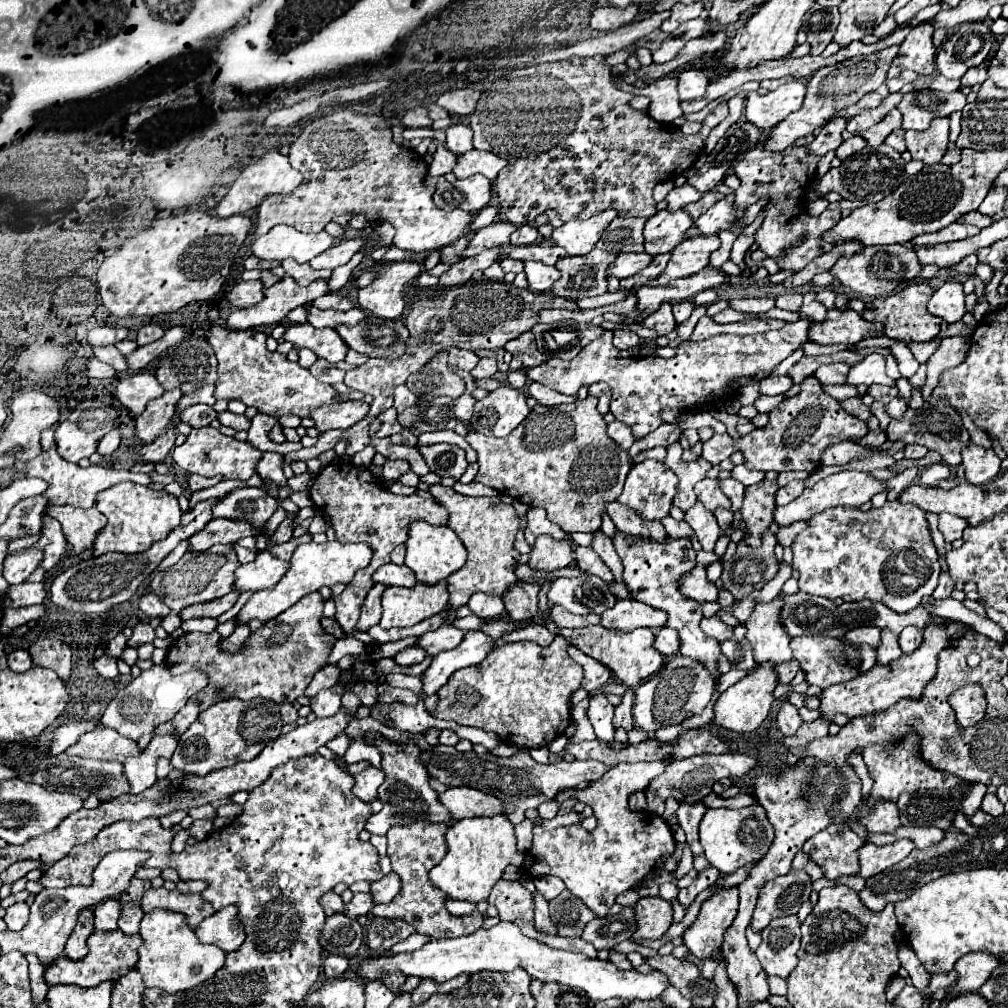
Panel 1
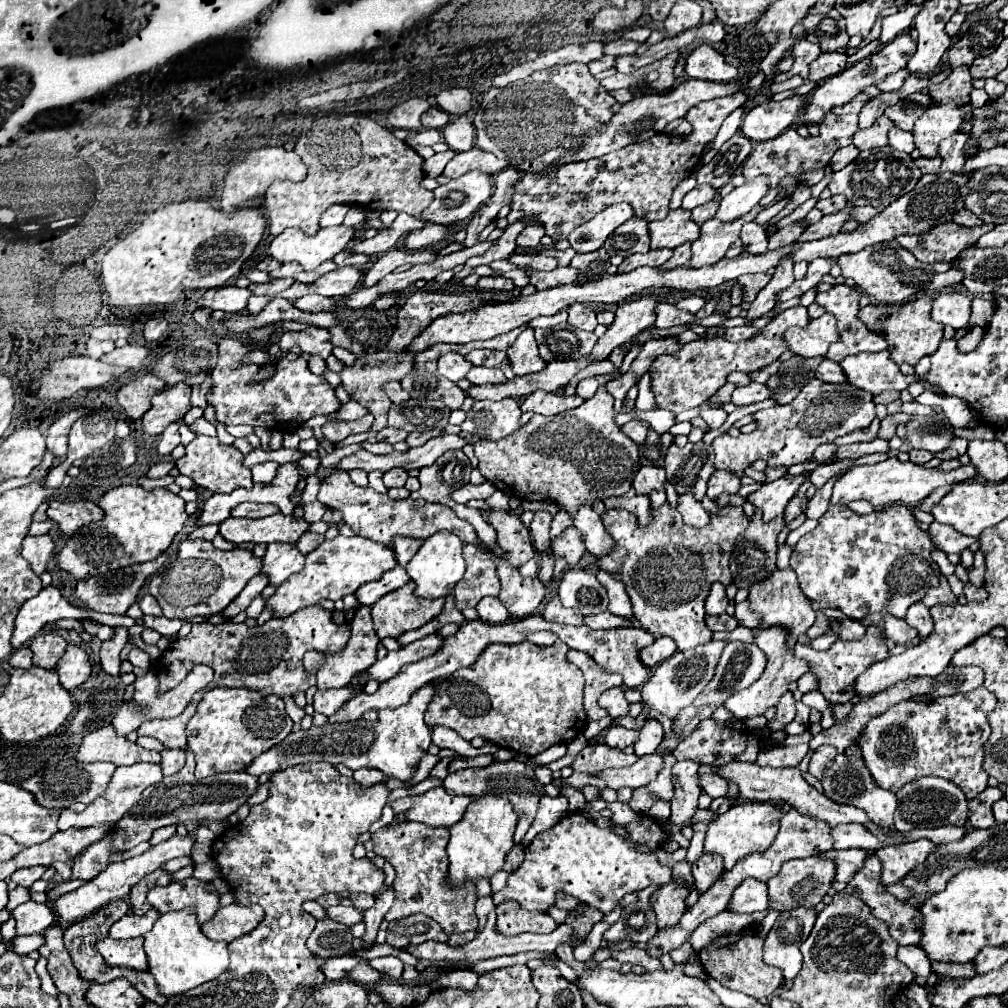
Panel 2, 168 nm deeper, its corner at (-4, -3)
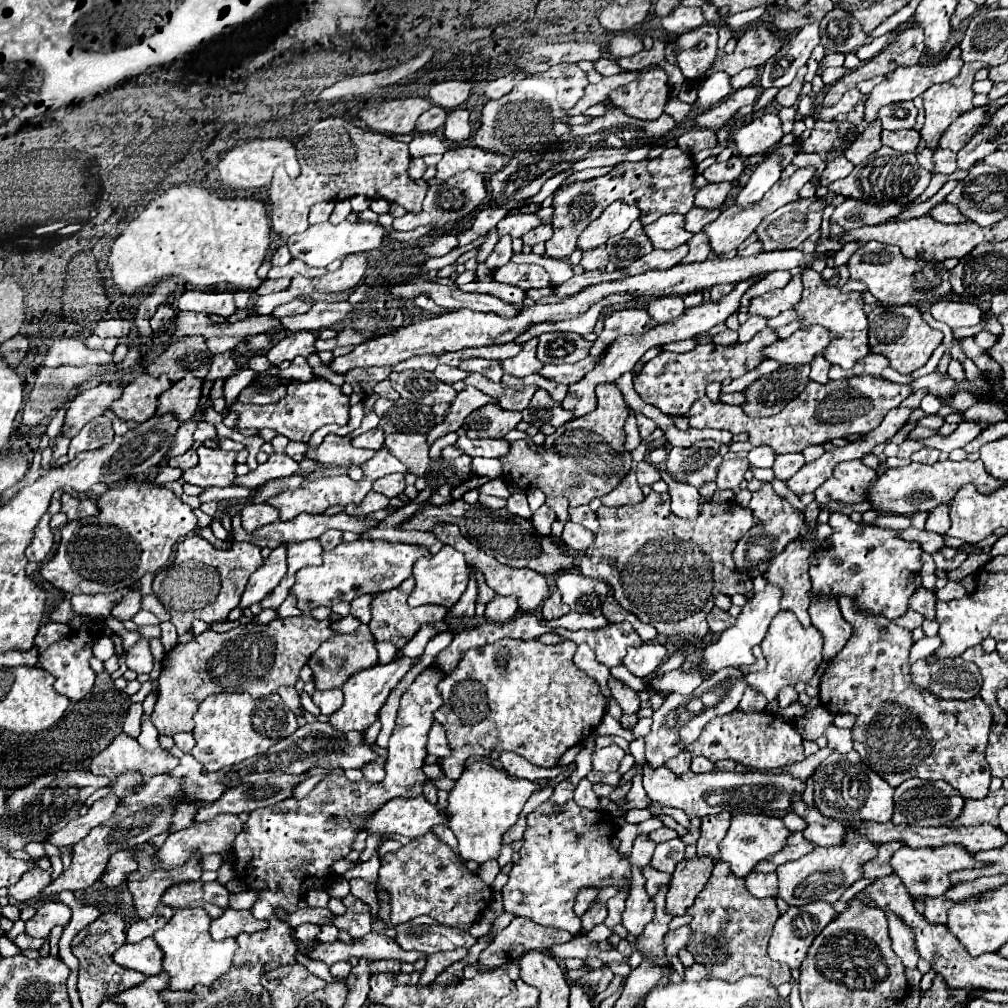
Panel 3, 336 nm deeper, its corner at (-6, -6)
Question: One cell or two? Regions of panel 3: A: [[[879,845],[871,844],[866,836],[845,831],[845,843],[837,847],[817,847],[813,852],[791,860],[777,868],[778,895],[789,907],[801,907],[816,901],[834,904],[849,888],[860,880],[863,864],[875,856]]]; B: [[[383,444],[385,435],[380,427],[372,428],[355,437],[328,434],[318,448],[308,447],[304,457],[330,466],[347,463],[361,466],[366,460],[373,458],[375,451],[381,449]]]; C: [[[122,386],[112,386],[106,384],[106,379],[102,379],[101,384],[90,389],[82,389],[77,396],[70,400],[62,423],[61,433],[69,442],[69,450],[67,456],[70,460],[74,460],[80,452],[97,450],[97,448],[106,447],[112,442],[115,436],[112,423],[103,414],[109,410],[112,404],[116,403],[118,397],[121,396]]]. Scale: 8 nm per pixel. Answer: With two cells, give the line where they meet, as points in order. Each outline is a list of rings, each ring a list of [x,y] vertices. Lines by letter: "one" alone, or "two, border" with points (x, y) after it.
A: one
B: two, border (351, 436), (350, 440), (355, 446), (375, 450)
C: two, border (102, 415), (90, 419), (71, 439)

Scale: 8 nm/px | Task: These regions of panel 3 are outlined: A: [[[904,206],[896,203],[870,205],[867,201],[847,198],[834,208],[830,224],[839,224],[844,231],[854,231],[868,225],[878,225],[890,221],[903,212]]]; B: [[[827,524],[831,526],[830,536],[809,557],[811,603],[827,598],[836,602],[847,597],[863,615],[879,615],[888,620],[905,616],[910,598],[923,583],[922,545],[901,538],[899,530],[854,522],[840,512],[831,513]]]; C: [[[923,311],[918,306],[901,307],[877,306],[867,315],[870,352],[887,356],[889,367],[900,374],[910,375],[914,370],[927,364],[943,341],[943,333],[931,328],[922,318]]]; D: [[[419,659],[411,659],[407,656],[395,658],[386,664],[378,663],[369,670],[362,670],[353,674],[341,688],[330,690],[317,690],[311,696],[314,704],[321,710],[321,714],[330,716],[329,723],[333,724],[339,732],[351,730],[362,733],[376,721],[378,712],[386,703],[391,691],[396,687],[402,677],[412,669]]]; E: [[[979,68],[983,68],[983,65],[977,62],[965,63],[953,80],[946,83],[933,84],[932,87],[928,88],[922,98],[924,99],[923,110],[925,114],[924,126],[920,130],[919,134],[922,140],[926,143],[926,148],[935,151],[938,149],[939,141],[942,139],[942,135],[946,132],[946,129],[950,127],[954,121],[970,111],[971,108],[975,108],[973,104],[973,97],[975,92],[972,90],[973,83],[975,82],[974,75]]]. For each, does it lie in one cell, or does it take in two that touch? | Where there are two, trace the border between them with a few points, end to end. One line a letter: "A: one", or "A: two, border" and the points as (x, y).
A: one
B: one
C: one
D: two, border (341, 688), (343, 704), (329, 715)
E: one

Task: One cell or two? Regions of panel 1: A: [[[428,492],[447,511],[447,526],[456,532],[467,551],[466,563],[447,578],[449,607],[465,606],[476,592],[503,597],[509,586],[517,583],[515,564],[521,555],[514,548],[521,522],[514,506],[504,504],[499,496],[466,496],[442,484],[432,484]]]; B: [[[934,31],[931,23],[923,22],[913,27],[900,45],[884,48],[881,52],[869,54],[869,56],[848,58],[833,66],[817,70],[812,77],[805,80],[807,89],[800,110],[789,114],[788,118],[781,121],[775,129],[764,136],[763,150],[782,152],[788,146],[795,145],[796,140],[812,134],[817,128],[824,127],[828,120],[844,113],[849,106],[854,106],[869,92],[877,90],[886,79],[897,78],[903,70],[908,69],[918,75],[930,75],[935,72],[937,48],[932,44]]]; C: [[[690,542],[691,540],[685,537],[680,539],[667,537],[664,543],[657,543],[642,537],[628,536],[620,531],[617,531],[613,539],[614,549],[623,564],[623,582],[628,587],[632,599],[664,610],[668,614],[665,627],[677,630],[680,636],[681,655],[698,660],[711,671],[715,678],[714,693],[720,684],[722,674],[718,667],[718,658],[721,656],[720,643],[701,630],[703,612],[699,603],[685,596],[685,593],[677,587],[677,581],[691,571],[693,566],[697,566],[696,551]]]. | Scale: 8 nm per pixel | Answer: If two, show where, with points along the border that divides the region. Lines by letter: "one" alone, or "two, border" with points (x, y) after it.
A: one
B: two, border (899, 45), (898, 51), (887, 69), (887, 78)
C: one

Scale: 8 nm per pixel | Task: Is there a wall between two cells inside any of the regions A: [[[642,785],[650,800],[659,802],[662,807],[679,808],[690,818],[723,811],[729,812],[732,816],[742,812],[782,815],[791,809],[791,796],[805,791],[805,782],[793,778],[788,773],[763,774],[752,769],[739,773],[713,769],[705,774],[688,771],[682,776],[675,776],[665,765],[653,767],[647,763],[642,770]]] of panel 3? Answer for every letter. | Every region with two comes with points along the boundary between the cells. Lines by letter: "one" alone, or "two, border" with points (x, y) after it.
A: one

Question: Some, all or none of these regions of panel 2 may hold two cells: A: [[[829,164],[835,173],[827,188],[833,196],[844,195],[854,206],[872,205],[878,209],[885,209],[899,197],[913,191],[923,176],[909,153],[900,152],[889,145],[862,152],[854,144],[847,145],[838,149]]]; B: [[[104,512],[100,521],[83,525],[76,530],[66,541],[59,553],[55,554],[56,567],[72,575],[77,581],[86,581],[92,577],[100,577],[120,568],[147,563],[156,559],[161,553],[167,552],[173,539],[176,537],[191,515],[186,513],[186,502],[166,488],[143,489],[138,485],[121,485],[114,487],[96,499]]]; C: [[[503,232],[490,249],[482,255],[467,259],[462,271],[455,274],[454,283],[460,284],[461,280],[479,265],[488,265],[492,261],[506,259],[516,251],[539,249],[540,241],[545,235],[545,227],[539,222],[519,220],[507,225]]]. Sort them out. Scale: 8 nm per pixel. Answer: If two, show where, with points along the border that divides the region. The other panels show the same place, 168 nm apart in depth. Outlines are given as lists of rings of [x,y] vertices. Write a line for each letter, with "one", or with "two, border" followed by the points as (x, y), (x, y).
A: two, border (861, 152), (854, 160), (851, 160), (835, 172)
B: one
C: two, border (527, 221), (516, 237), (516, 247), (518, 250)

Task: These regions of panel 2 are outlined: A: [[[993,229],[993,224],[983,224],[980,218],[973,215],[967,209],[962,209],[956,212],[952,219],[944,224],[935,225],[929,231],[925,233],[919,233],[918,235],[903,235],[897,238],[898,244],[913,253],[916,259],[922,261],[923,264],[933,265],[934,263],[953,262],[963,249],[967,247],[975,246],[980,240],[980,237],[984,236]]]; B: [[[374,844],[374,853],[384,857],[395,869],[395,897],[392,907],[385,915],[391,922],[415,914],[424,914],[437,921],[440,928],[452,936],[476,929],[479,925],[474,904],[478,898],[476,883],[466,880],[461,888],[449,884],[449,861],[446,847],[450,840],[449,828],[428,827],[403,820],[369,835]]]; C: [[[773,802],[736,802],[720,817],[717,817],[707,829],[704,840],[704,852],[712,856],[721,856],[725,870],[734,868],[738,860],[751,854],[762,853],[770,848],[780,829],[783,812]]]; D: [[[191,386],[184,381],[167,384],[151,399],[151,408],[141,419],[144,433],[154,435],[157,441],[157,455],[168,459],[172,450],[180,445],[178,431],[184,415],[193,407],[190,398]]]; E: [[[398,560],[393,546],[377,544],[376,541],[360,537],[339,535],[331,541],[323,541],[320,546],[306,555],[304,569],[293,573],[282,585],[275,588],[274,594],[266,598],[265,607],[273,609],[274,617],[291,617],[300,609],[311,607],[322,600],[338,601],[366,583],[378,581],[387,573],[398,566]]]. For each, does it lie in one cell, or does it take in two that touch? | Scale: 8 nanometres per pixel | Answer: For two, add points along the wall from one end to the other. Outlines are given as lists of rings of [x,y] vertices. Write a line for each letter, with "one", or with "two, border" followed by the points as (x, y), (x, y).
A: two, border (950, 220), (968, 227), (983, 224)
B: one
C: one
D: two, border (180, 422), (172, 422), (156, 437)
E: one

